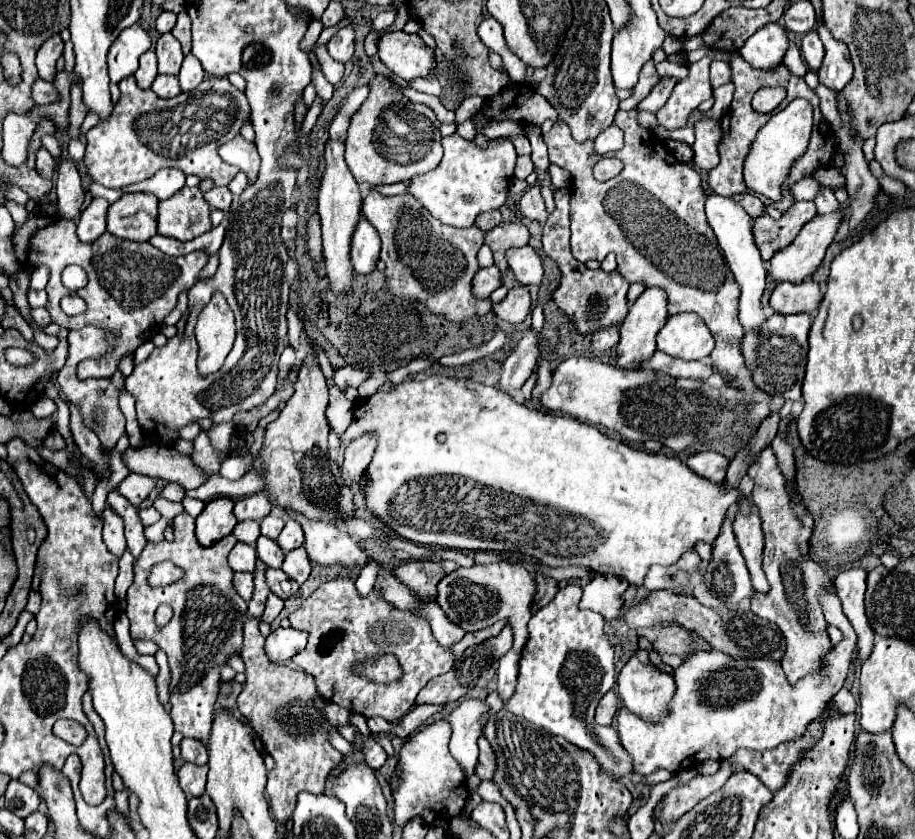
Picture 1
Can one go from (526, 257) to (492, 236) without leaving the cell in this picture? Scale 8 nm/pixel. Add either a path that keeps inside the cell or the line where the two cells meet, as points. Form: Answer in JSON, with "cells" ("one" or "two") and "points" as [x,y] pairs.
{"cells":"two","points":[[509,268],[509,264],[506,258],[508,250],[510,248],[524,247],[531,243]]}

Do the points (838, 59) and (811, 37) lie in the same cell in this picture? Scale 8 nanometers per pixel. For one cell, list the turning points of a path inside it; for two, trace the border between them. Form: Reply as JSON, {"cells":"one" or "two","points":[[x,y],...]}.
{"cells":"two","points":[[818,31],[820,40],[824,43],[825,48],[824,61],[822,62],[821,68],[818,70]]}

